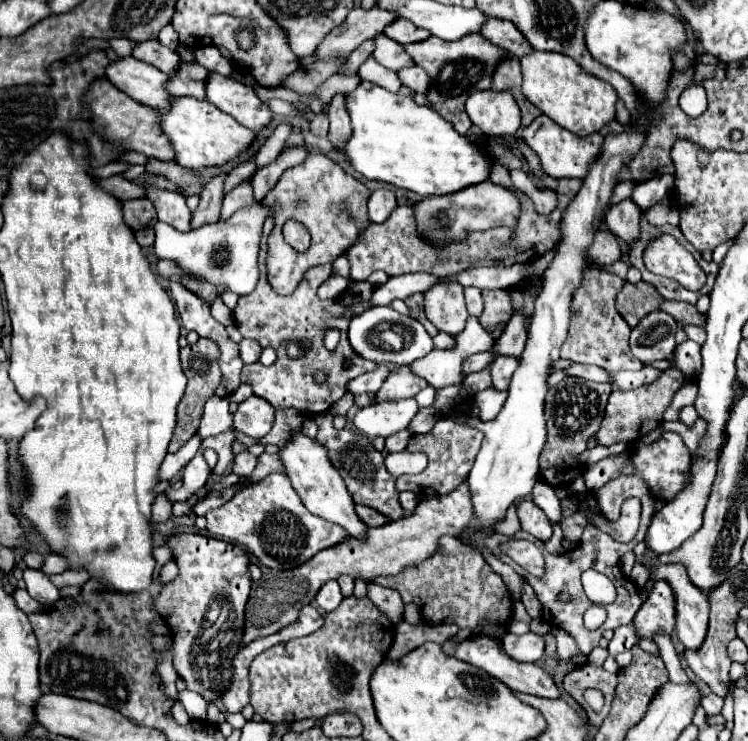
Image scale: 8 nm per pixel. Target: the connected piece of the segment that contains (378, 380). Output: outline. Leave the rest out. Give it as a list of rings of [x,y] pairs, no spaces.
[[[378,365],[372,373],[364,373],[356,379],[352,379],[346,385],[346,391],[352,395],[362,395],[362,393],[376,393],[378,387],[382,385],[382,381],[388,377],[388,371],[384,365]]]

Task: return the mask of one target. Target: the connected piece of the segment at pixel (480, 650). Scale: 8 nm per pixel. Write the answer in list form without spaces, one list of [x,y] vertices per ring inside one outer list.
[[[478,635],[472,639],[464,639],[460,641],[460,645],[454,647],[454,657],[460,661],[466,661],[478,669],[484,669],[488,675],[492,675],[494,679],[502,681],[504,685],[508,685],[510,689],[522,691],[522,693],[530,693],[530,695],[538,695],[538,697],[558,697],[558,689],[550,677],[548,671],[544,671],[538,665],[532,663],[520,663],[516,659],[512,659],[510,655],[506,655],[502,651],[502,645],[498,639],[494,637],[486,637],[486,635]]]

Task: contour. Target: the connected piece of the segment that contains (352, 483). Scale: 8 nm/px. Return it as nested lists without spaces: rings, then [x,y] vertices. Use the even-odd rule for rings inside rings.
[[[324,411],[324,413],[316,415],[314,421],[320,425],[320,431],[316,435],[318,443],[328,447],[330,459],[332,459],[334,467],[340,471],[342,479],[346,481],[346,487],[348,487],[354,503],[368,505],[388,519],[400,519],[402,517],[402,507],[398,503],[398,491],[390,491],[390,489],[396,489],[394,487],[396,477],[386,471],[384,457],[382,457],[380,451],[376,451],[372,447],[372,441],[368,441],[366,437],[362,437],[358,433],[352,433],[348,429],[334,429],[330,411]]]

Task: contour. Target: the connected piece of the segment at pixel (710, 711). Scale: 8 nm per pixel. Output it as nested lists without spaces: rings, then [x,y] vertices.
[[[714,693],[702,697],[702,707],[704,707],[706,715],[718,715],[720,709],[722,709],[722,705],[724,705],[724,699],[720,699],[720,697],[714,695]]]

